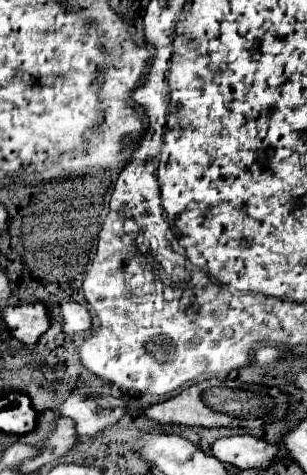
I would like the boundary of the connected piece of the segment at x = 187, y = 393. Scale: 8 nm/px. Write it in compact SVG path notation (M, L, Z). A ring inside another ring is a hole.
M199 382L185 388L181 394L169 398L167 402L155 404L147 410L147 416L159 424L185 424L185 426L203 426L203 428L263 428L267 420L249 422L239 420L229 414L221 414L205 406L203 390L215 386L215 382Z

